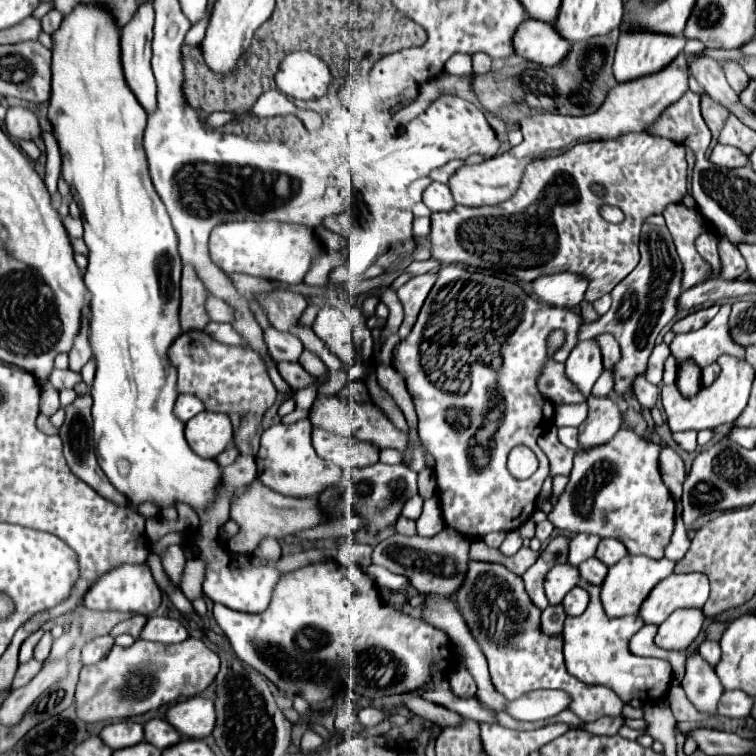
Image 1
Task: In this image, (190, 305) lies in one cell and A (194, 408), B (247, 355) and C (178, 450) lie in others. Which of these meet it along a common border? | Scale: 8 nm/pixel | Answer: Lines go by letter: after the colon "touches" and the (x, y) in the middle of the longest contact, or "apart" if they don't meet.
A: apart
B: touches (193, 330)
C: touches (180, 298)

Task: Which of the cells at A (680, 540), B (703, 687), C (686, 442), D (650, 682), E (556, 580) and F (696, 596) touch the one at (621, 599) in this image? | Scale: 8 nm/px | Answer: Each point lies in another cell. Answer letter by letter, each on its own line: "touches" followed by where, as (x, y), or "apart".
A: touches (669, 558)
B: apart
C: apart
D: touches (607, 613)
E: apart
F: touches (651, 591)

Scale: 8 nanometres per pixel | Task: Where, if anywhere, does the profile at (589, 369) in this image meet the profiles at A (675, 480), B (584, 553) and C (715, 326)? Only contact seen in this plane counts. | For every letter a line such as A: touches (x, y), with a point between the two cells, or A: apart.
A: apart
B: apart
C: apart

